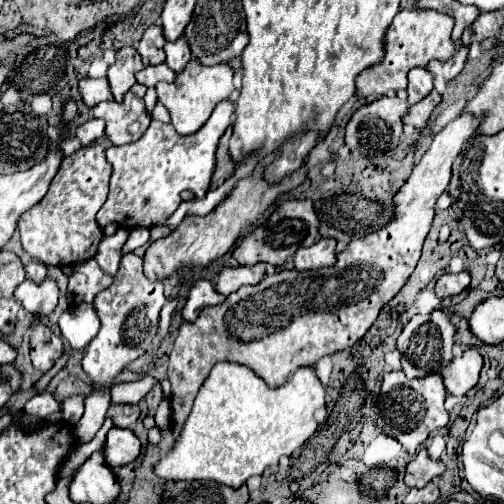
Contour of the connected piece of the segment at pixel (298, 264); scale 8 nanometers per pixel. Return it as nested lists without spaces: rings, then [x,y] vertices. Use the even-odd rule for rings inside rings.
[[[320,239],[312,247],[300,247],[294,255],[294,267],[298,271],[320,269],[336,263],[336,239]]]

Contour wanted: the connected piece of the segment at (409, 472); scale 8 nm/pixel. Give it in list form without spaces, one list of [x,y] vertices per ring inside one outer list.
[[[420,447],[416,457],[406,467],[404,481],[406,481],[408,487],[424,487],[428,481],[442,475],[444,471],[446,471],[446,465],[440,463],[440,461],[432,461],[428,457],[426,447]]]

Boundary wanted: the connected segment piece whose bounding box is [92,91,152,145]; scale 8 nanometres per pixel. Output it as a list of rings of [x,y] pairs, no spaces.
[[[132,91],[124,97],[122,103],[100,103],[94,109],[94,117],[106,121],[106,137],[114,145],[126,145],[142,137],[150,125],[150,115],[142,99],[138,99]]]

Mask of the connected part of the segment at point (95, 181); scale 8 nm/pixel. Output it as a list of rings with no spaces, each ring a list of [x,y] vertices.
[[[94,143],[64,157],[44,199],[26,211],[18,223],[24,251],[32,259],[56,267],[68,267],[92,259],[102,239],[96,213],[106,203],[110,177],[112,165],[106,161],[102,145]]]

